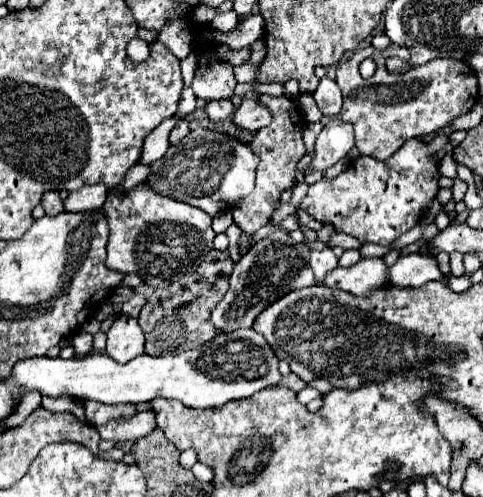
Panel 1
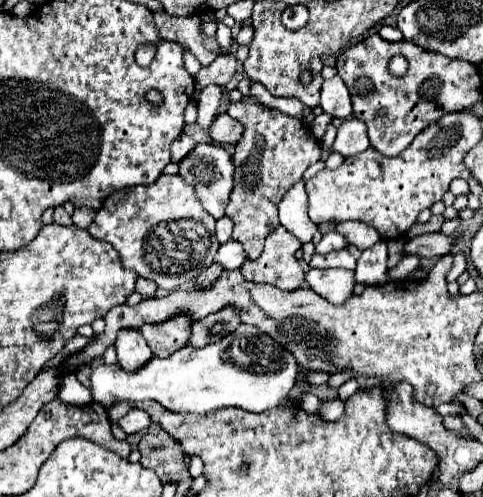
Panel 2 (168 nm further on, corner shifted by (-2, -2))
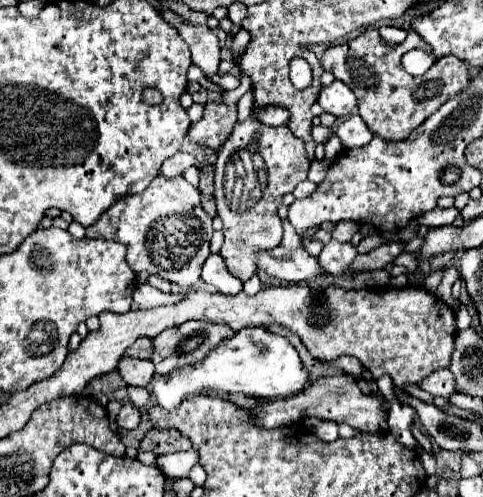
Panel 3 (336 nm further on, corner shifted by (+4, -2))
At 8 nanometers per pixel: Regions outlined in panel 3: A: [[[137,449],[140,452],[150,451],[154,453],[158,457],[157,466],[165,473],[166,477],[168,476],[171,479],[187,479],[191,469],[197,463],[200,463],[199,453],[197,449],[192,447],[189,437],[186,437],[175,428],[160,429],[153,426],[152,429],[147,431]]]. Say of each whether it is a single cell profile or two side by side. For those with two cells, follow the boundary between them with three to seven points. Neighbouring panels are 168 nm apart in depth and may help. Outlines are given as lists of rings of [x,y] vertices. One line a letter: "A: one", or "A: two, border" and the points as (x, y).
A: two, border (191, 447), (161, 454), (158, 457)

